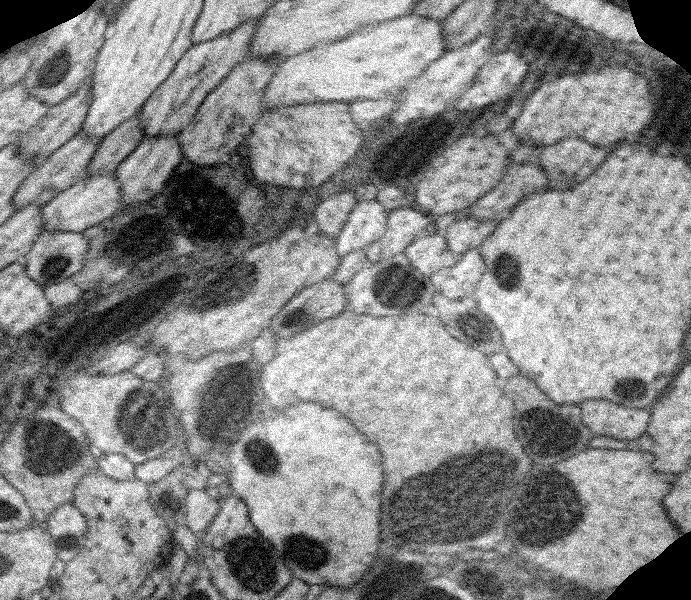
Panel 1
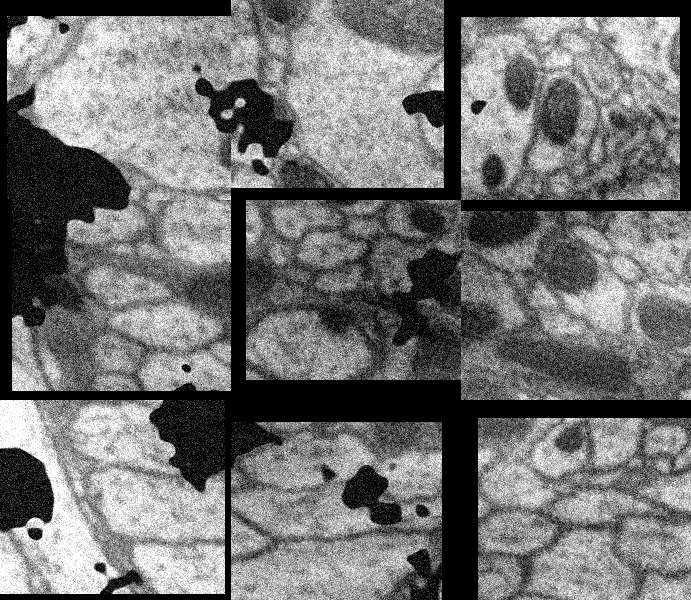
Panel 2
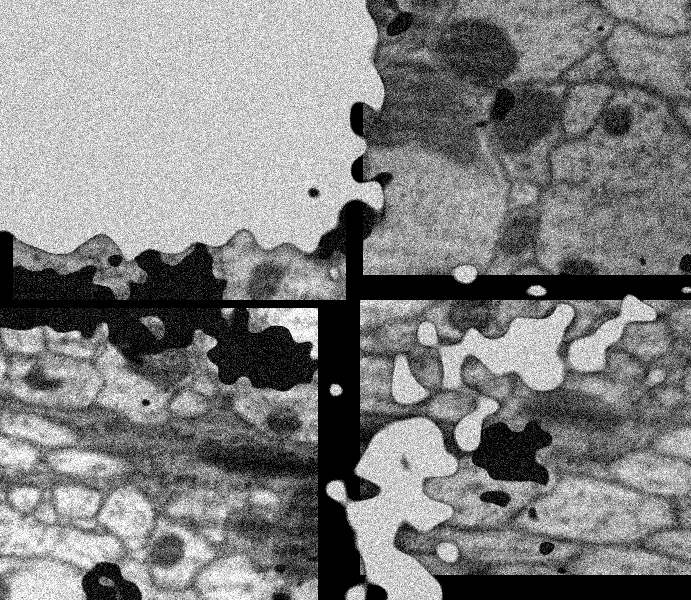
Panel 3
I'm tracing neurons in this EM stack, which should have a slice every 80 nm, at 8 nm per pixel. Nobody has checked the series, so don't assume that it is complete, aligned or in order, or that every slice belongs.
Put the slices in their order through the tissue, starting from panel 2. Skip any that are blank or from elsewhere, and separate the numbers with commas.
2, 1, 3

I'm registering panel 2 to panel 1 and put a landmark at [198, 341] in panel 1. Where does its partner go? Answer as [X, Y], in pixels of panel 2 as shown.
[487, 286]

